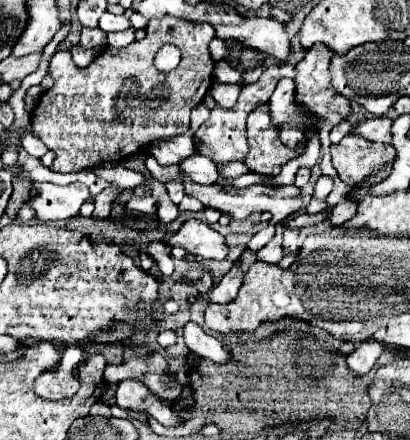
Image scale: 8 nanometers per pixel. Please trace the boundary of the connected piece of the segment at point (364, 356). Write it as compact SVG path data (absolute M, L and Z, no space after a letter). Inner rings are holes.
M374 338L364 340L364 342L360 342L360 344L356 346L356 350L346 358L346 364L350 366L350 370L352 370L354 374L368 374L368 372L374 368L374 364L376 364L376 360L380 358L380 354L384 352L384 348L386 348L384 342L378 342L378 340L374 340Z

